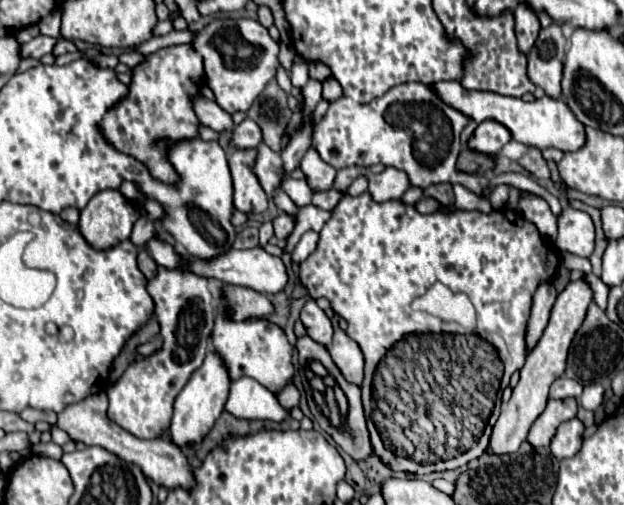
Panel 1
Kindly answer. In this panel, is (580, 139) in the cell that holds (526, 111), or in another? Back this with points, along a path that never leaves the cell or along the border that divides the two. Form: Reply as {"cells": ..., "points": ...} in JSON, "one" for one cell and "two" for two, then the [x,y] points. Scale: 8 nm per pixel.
{"cells":"one","points":[[534,113]]}

